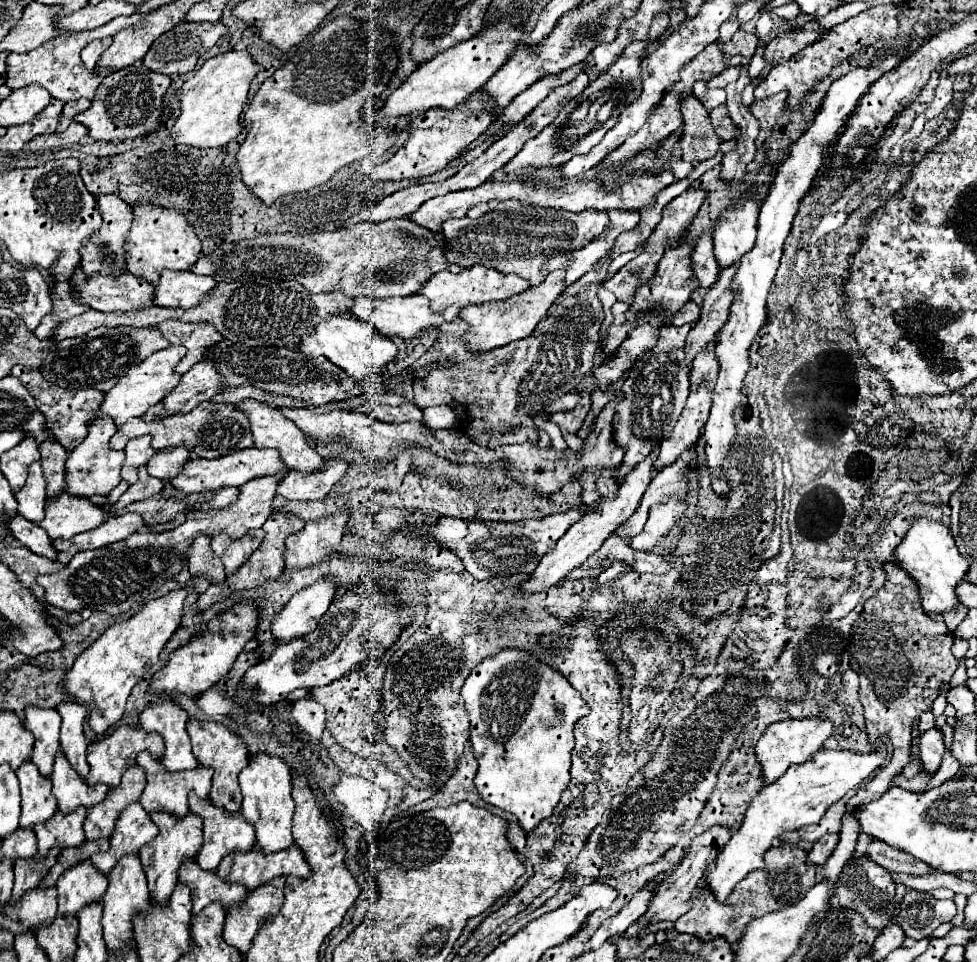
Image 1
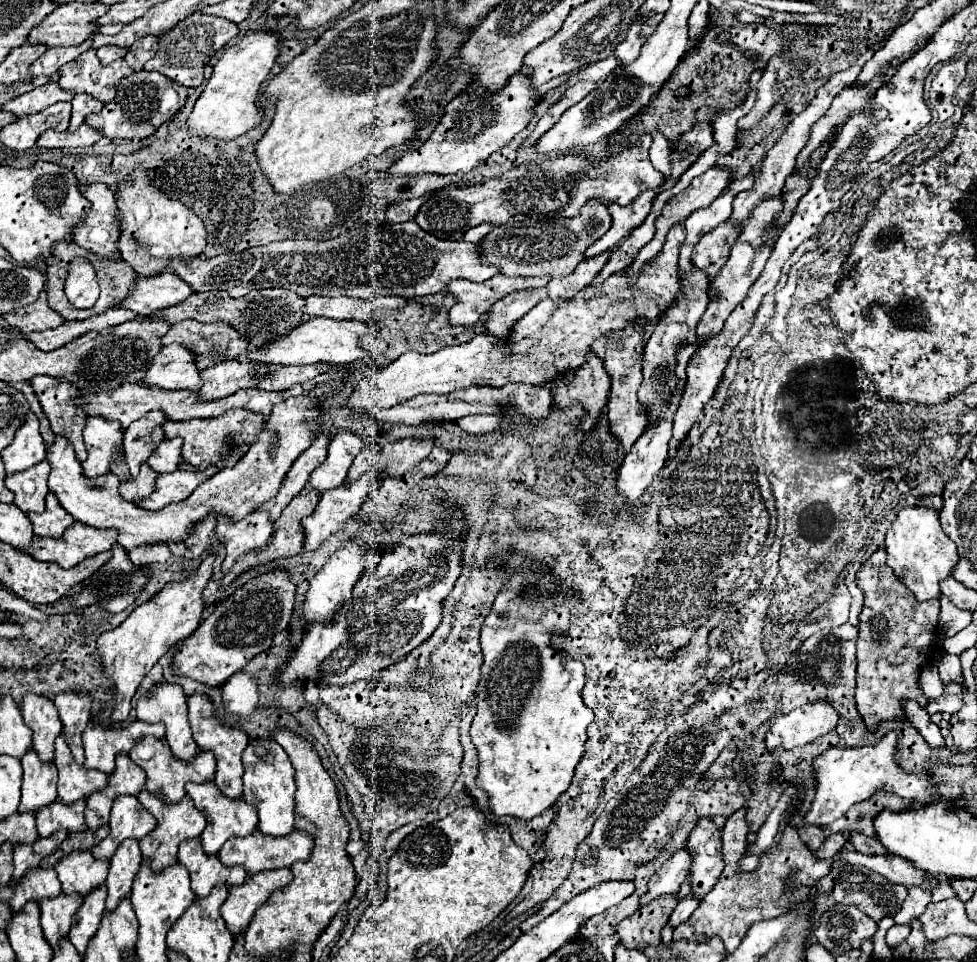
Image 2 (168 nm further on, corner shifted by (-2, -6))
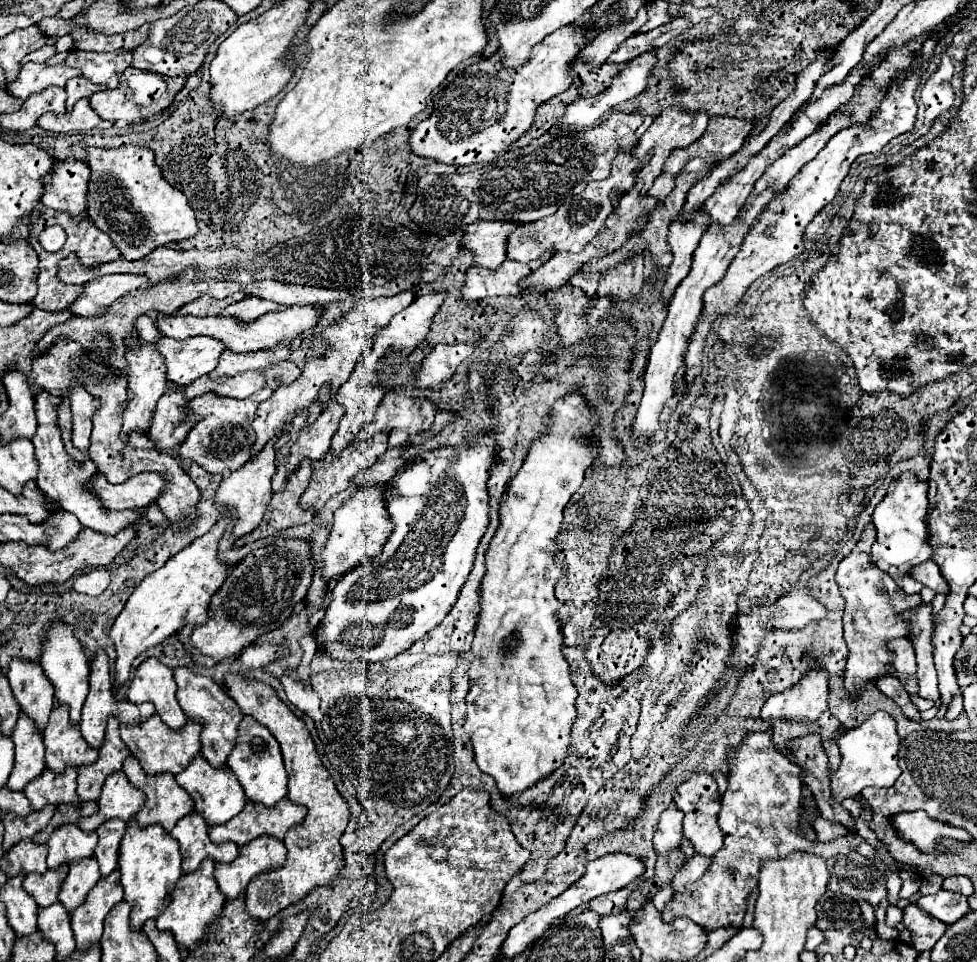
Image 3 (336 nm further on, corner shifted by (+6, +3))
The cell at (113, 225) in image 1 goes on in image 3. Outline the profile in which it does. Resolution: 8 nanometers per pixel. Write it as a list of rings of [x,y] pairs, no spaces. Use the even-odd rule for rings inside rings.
[[[80,159],[56,161],[54,171],[50,175],[46,175],[46,179],[42,179],[42,187],[46,187],[46,191],[42,193],[42,203],[50,209],[56,209],[56,211],[66,211],[70,215],[86,217],[88,179],[90,179],[90,169],[88,169],[86,161],[80,161]]]

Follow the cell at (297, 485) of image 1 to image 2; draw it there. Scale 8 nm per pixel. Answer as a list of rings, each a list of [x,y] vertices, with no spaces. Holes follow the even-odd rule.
[[[340,432],[332,438],[326,460],[310,474],[304,490],[314,490],[320,496],[332,488],[338,488],[346,480],[346,472],[352,460],[358,456],[362,440],[350,432]]]

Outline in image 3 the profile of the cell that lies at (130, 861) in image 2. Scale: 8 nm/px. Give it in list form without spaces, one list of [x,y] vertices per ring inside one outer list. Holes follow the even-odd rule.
[[[108,819],[96,831],[98,845],[96,845],[94,857],[100,865],[102,877],[110,875],[118,867],[118,847],[120,847],[124,831],[126,831],[126,821],[120,821],[120,819]]]

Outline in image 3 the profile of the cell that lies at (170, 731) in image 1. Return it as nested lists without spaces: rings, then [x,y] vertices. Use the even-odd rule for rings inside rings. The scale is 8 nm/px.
[[[156,657],[146,659],[136,669],[126,697],[132,703],[154,703],[156,713],[174,731],[180,731],[180,727],[184,727],[188,721],[176,701],[176,683],[172,669],[160,663]]]

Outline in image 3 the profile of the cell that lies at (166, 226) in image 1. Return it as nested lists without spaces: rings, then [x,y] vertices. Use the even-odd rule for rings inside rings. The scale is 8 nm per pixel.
[[[124,145],[116,149],[98,149],[88,147],[88,167],[90,167],[90,183],[88,183],[88,215],[96,223],[98,229],[110,235],[110,239],[118,245],[124,259],[134,261],[142,259],[150,251],[160,245],[176,243],[180,239],[194,237],[198,233],[194,209],[188,205],[188,197],[172,187],[164,177],[160,167],[154,161],[154,153],[140,145]]]

